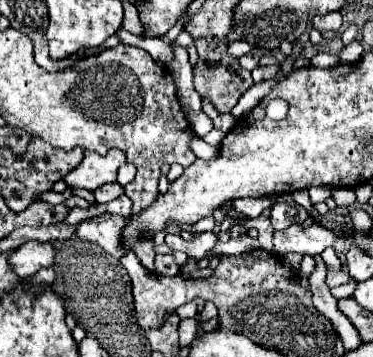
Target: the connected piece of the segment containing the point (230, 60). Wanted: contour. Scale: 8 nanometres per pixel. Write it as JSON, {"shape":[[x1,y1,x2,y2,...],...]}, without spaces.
{"shape":[[196,39,194,45,198,49,198,63,194,65,194,87,196,87,196,91,200,95,208,97,220,113,230,113,232,107,242,97,242,93,246,93,254,85,250,71,242,69,240,61,236,57,228,55,228,43,226,41,212,47,206,39]]}

